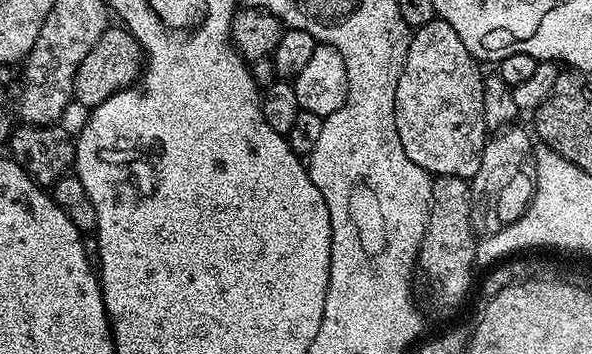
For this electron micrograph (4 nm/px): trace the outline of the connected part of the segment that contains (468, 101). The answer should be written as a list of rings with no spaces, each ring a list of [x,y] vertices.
[[[434,19],[411,33],[406,62],[402,66],[394,98],[396,129],[402,142],[402,150],[406,150],[406,158],[422,166],[422,170],[426,170],[433,177],[453,176],[471,182],[474,174],[478,174],[478,166],[482,166],[486,129],[482,110],[484,76],[479,67],[481,65],[476,57],[470,54],[470,50],[466,50],[466,46],[462,46],[462,38],[454,34],[454,26],[444,20]]]

